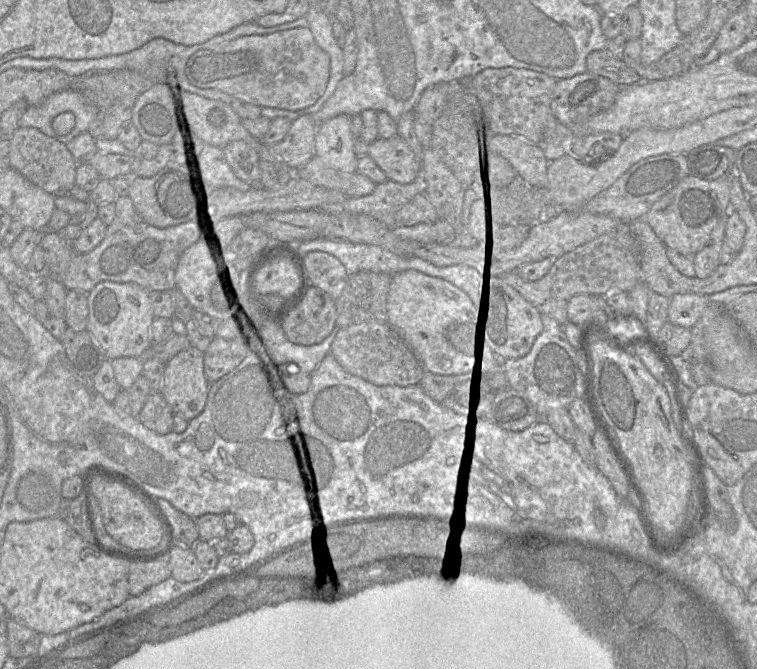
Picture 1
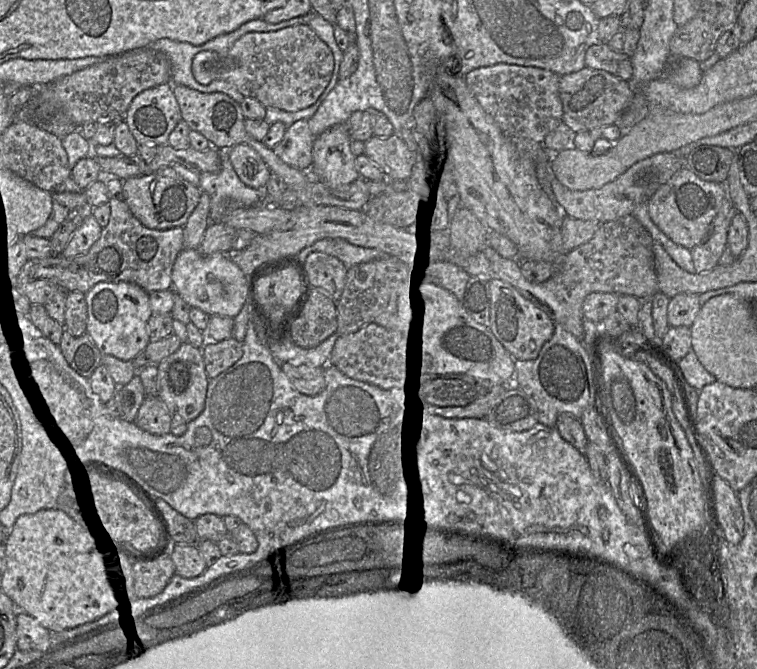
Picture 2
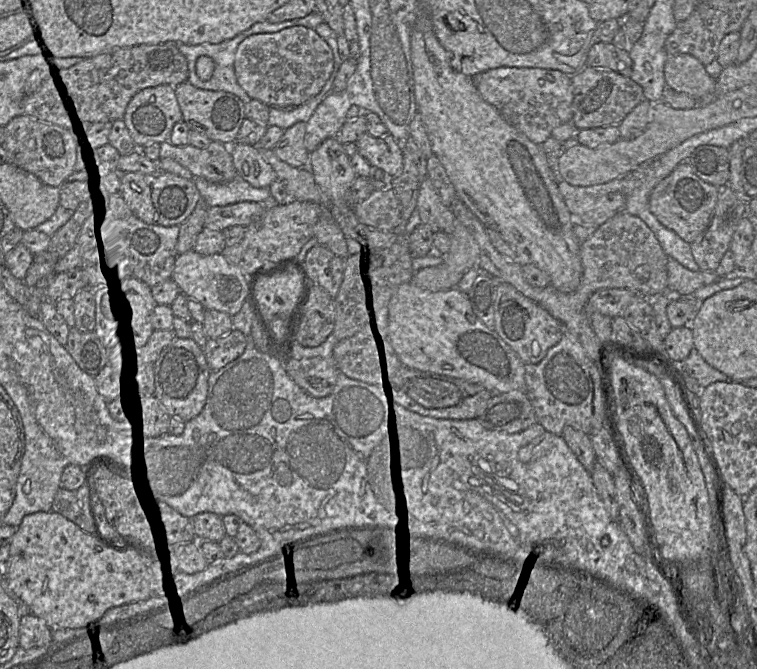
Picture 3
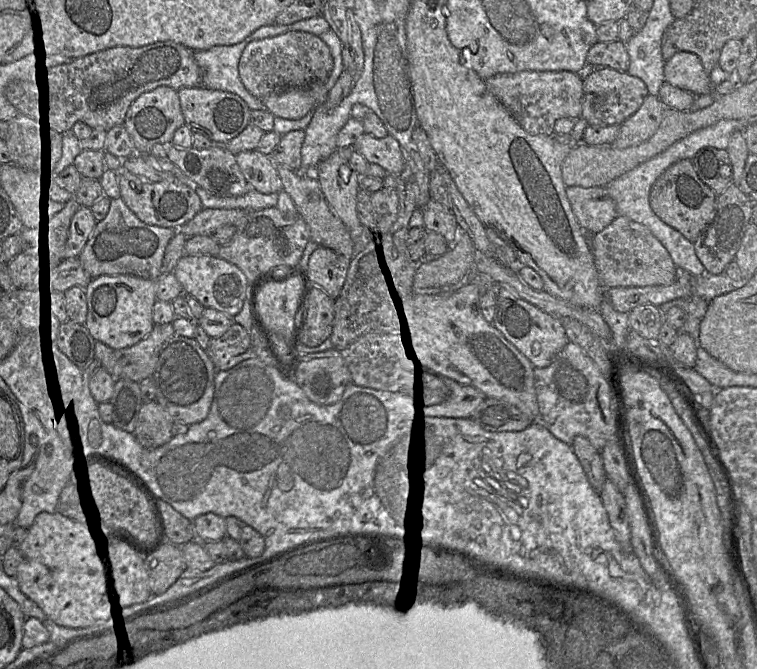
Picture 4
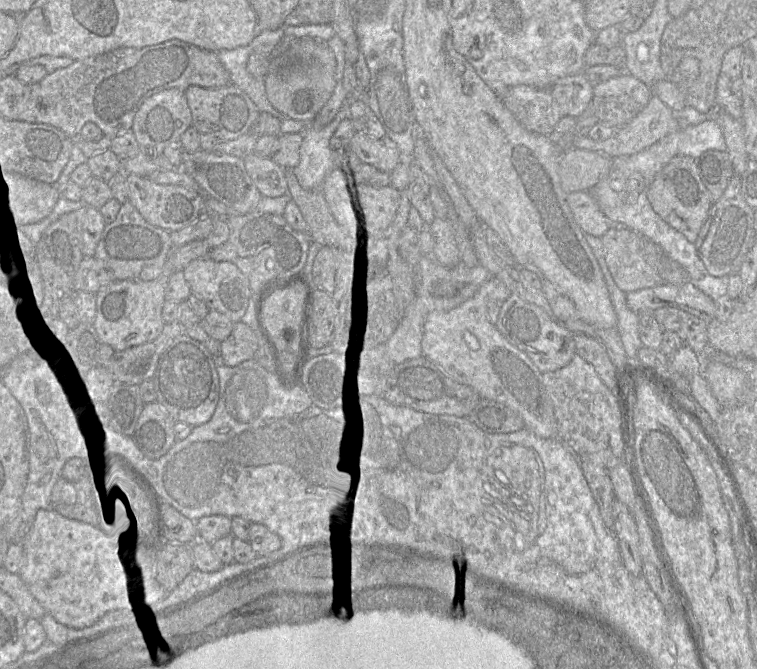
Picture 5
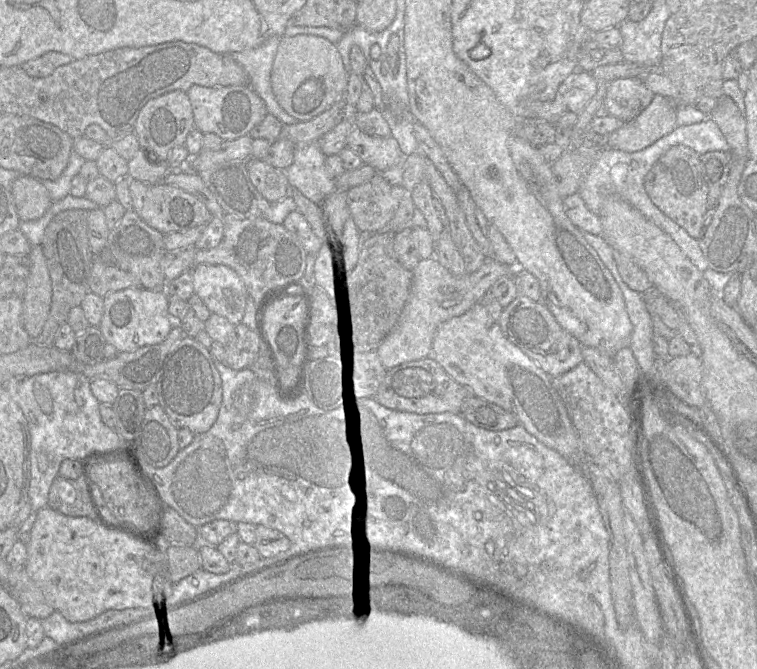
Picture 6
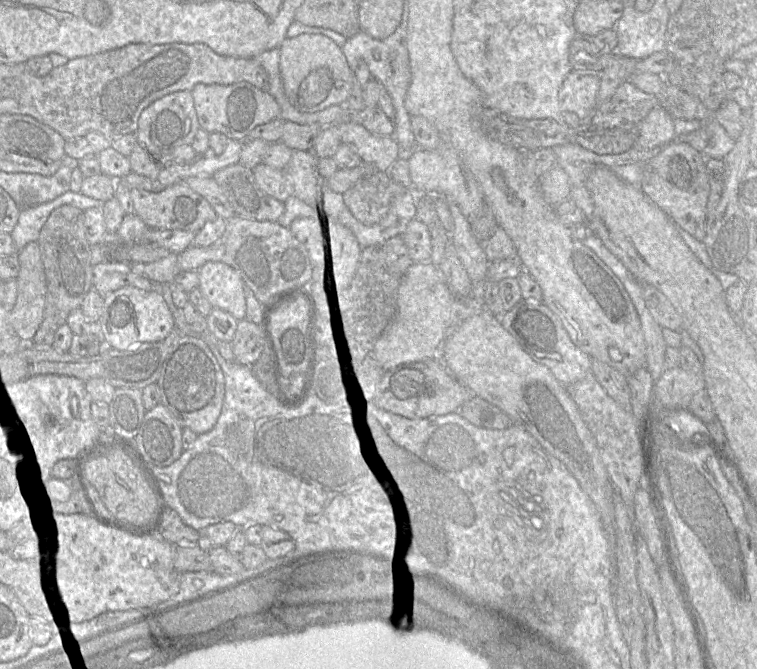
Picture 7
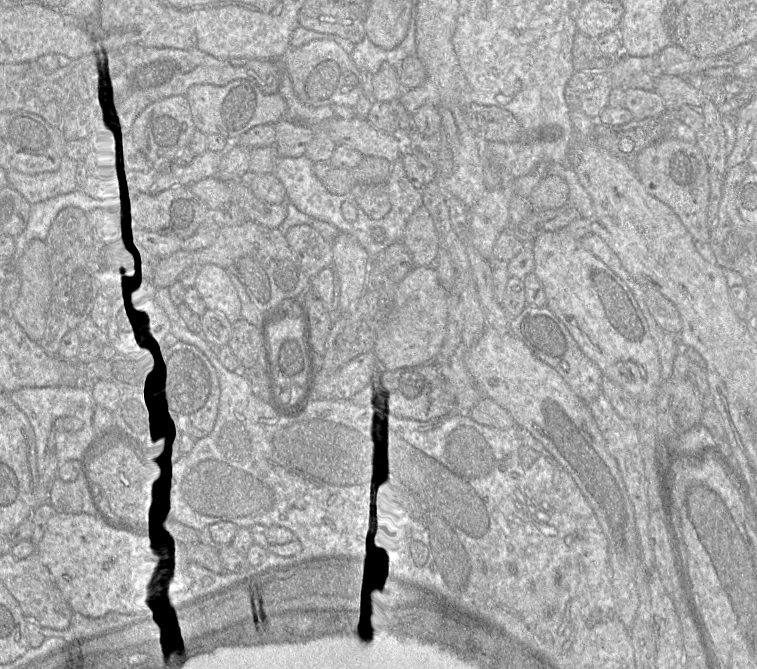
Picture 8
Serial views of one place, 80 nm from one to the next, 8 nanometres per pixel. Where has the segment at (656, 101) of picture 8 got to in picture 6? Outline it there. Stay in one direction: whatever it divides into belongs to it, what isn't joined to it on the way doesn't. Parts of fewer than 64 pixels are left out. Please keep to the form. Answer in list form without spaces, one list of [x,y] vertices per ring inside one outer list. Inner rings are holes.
[[[619,78],[607,84],[603,105],[607,115],[626,123],[647,108],[654,95],[642,78]]]

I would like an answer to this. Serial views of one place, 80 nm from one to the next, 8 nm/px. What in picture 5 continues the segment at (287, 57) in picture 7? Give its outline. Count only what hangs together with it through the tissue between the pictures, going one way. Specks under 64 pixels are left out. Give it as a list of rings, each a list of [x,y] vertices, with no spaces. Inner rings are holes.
[[[316,40],[310,65],[293,65],[280,69],[278,72],[269,72],[265,76],[266,96],[271,105],[286,117],[312,122],[329,100],[338,83],[335,71],[335,55],[327,41]]]

